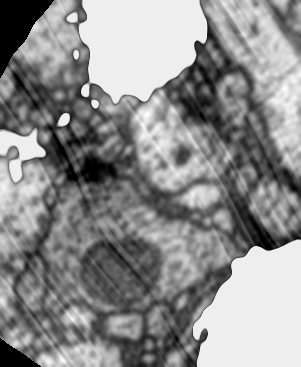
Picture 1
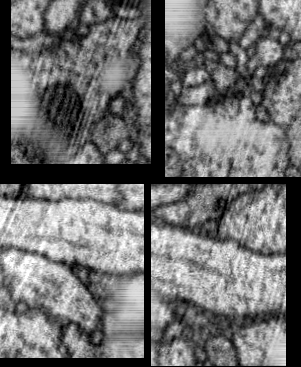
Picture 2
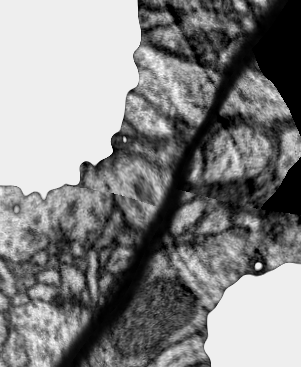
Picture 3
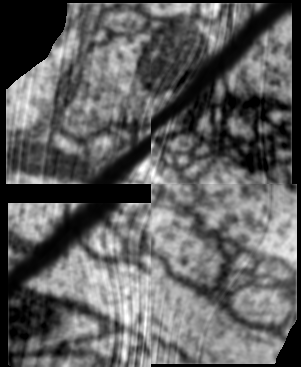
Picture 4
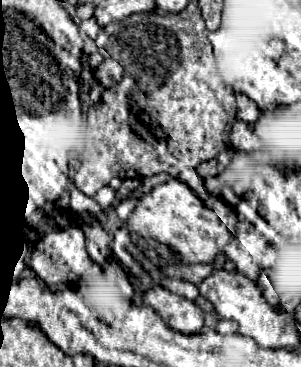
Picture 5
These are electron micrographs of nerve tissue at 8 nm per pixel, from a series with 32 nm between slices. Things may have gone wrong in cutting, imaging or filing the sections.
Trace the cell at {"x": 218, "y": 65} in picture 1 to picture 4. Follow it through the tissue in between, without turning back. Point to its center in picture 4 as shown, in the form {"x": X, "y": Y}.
{"x": 147, "y": 259}

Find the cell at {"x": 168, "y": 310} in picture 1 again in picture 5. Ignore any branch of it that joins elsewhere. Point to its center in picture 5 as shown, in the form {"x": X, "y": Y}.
{"x": 104, "y": 75}

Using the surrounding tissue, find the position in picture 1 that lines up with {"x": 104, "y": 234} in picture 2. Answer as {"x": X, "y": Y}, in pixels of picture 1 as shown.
{"x": 246, "y": 24}

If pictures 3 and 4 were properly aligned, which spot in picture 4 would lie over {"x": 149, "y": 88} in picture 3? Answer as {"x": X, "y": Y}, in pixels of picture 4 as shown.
{"x": 84, "y": 262}

